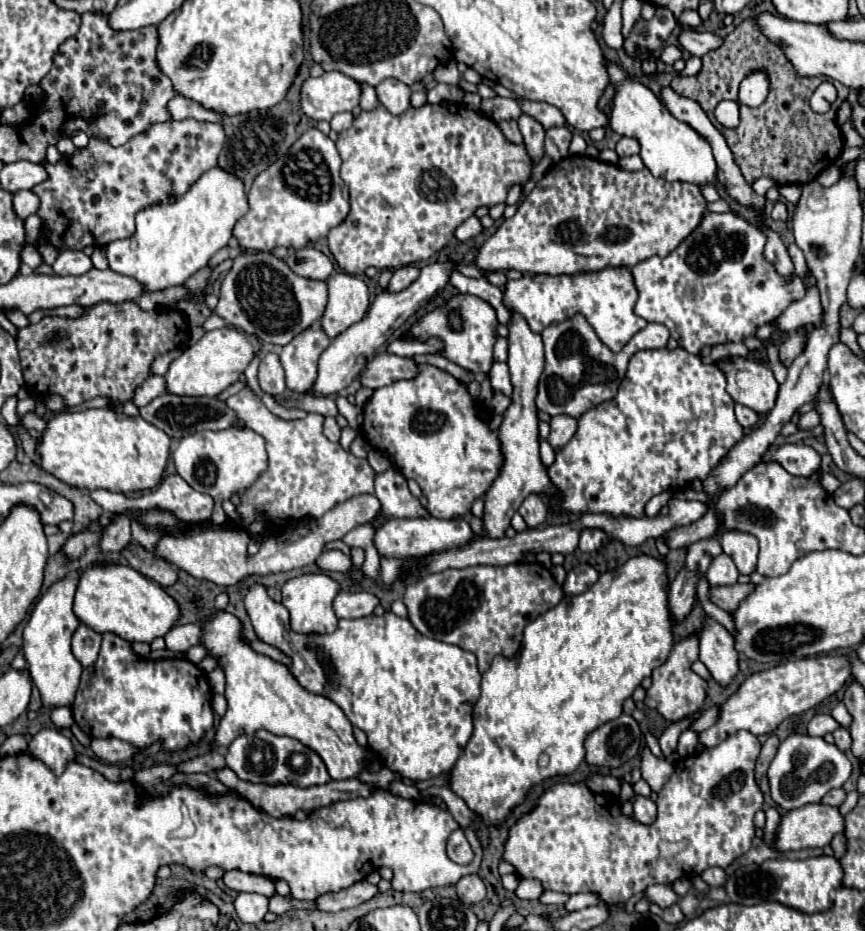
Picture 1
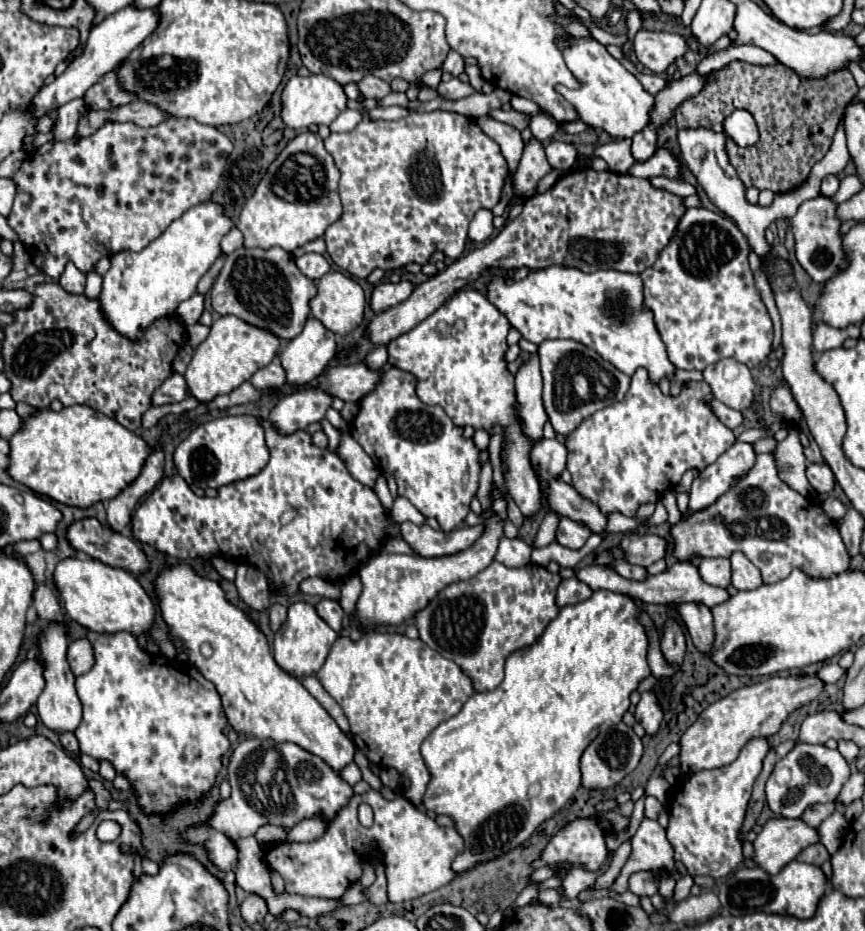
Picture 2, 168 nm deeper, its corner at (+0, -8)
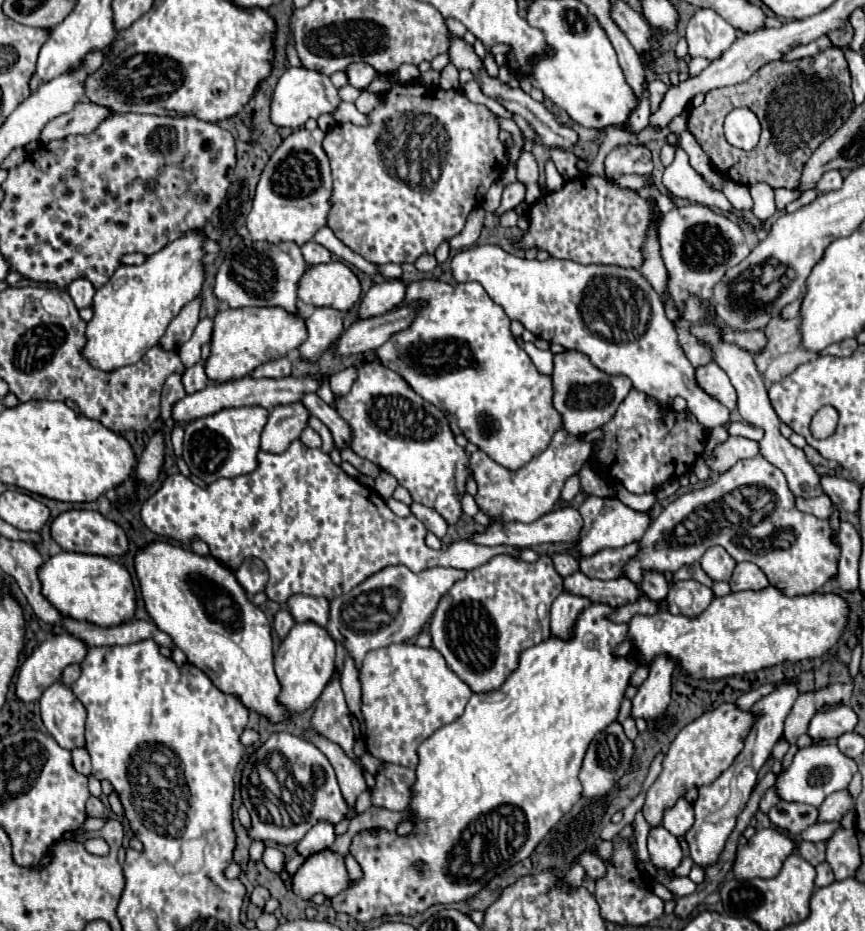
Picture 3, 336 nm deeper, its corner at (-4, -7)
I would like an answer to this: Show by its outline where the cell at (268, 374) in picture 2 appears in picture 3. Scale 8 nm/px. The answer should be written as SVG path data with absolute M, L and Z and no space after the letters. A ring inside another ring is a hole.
M278 358L278 360L270 360L266 364L260 364L254 372L252 378L284 378L290 376L290 362L288 358Z

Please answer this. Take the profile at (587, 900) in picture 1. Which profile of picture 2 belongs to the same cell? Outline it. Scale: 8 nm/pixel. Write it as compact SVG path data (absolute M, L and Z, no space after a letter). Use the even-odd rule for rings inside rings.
M644 819L632 837L632 855L622 867L620 875L614 879L610 889L618 895L626 893L630 875L638 871L654 871L654 873L672 871L674 869L672 853L674 851L666 839L664 827L660 827L660 823L654 819Z

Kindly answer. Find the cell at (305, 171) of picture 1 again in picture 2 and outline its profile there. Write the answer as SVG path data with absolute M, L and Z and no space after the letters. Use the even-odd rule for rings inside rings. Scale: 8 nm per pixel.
M310 131L300 133L268 167L266 177L260 181L240 213L236 227L244 235L244 247L282 247L292 253L294 249L322 237L326 227L342 217L338 181L340 171L334 167L334 159L324 149L320 135Z

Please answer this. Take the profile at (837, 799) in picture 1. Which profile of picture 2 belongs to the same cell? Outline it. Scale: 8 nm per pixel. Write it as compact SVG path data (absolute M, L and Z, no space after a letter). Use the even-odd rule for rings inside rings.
M818 803L818 805L812 805L804 811L802 815L802 821L806 821L808 825L812 827L818 827L826 817L830 817L834 813L834 803Z

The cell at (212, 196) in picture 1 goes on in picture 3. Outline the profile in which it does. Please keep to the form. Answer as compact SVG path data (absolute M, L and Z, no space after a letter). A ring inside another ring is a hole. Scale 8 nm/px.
M188 232L158 254L148 256L142 266L120 266L110 282L96 290L94 316L86 324L86 346L82 348L82 356L90 366L110 372L136 364L146 350L158 344L172 318L200 294L204 282L204 266L200 262L204 256L202 244L202 232Z

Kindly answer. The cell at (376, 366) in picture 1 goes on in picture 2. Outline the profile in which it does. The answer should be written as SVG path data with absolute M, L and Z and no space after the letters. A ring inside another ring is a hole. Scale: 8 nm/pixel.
M366 363L356 365L340 365L340 367L328 367L320 377L316 377L310 385L322 385L330 395L342 399L342 401L360 401L378 383L382 381L382 371L368 367Z

